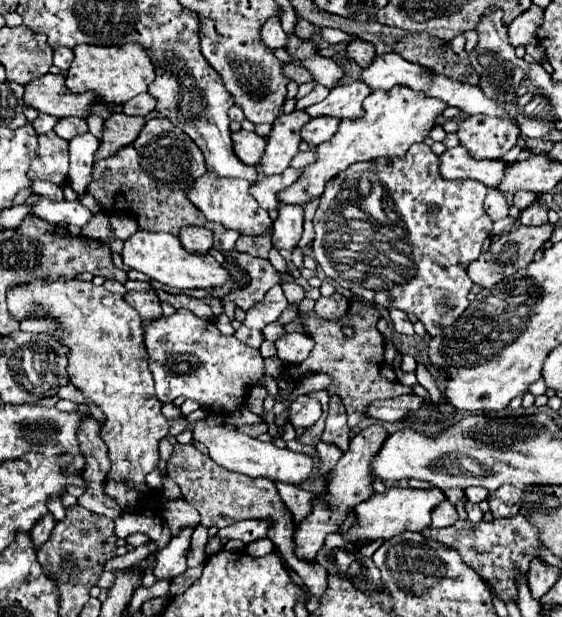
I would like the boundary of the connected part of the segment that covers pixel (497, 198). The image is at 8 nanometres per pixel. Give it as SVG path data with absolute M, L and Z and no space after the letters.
M488 189L484 207L486 207L486 213L492 217L492 221L498 221L508 215L510 203L508 203L508 197L504 193L500 193L498 189Z

